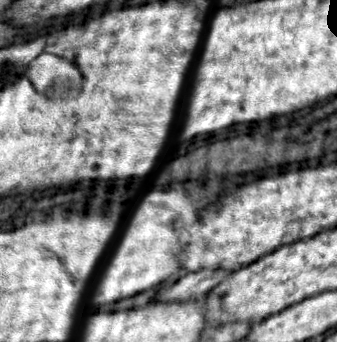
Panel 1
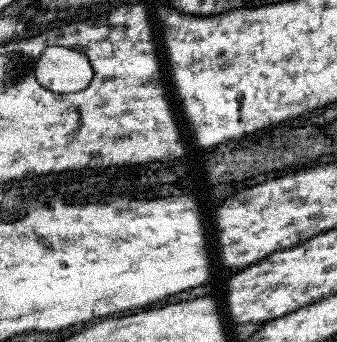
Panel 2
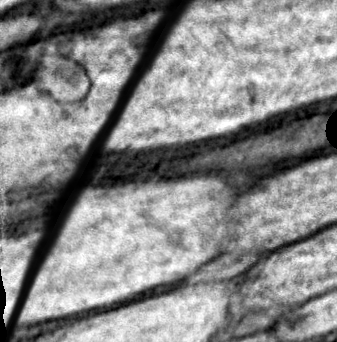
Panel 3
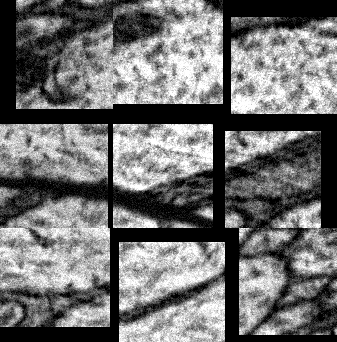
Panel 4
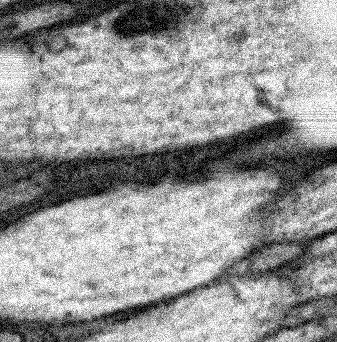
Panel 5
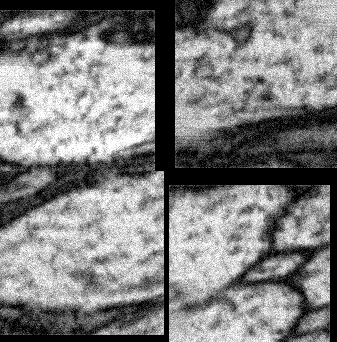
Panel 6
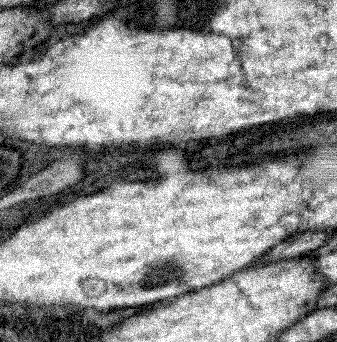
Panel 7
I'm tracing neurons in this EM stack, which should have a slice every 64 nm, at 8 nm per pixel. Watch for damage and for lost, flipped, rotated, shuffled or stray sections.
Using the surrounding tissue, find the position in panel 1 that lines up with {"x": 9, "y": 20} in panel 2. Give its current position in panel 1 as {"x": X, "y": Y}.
{"x": 1, "y": 26}

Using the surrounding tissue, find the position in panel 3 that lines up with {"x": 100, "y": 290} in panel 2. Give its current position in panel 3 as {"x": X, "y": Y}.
{"x": 67, "y": 286}

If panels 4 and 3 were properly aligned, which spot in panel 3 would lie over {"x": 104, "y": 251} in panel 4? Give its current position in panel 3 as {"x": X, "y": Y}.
{"x": 90, "y": 273}

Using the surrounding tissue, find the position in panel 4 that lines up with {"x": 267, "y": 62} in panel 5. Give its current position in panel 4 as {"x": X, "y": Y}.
{"x": 267, "y": 96}

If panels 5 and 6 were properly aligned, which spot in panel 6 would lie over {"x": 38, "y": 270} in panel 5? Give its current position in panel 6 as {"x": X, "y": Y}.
{"x": 30, "y": 262}

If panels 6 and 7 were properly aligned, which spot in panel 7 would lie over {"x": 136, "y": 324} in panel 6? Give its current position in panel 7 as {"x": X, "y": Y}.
{"x": 137, "y": 325}

